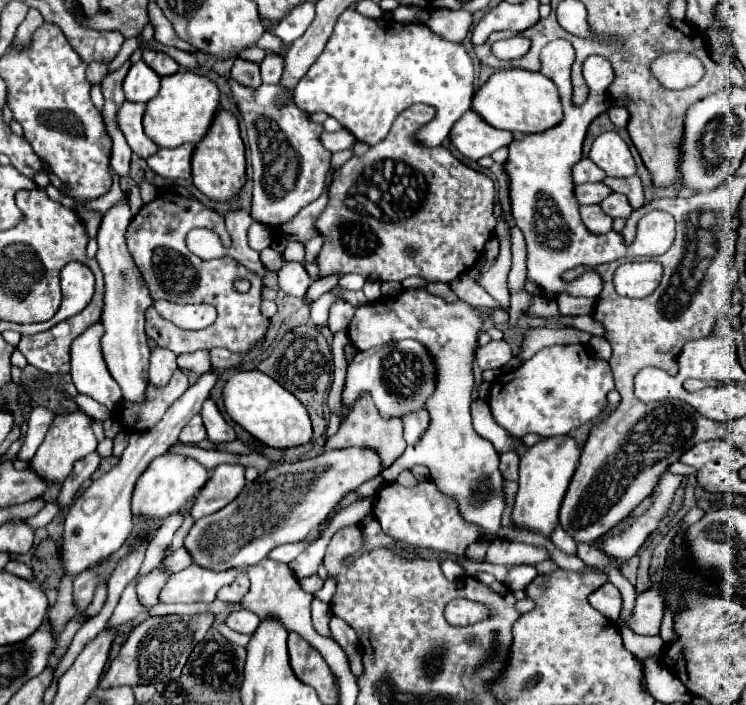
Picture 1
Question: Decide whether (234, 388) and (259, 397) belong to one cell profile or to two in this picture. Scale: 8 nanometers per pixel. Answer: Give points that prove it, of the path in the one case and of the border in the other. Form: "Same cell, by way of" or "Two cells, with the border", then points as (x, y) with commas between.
Same cell, by way of (244, 400)

